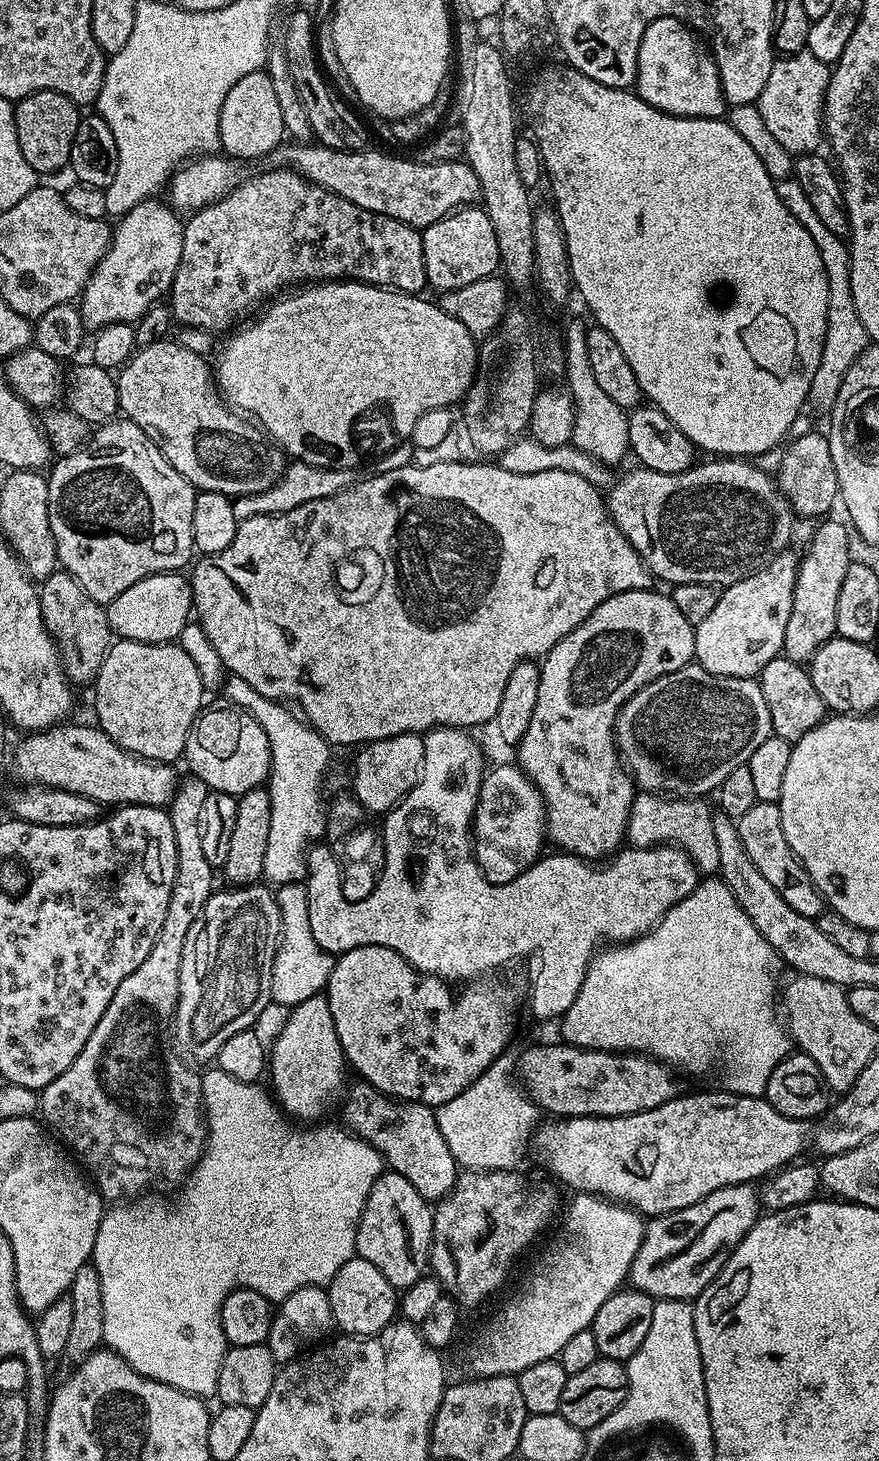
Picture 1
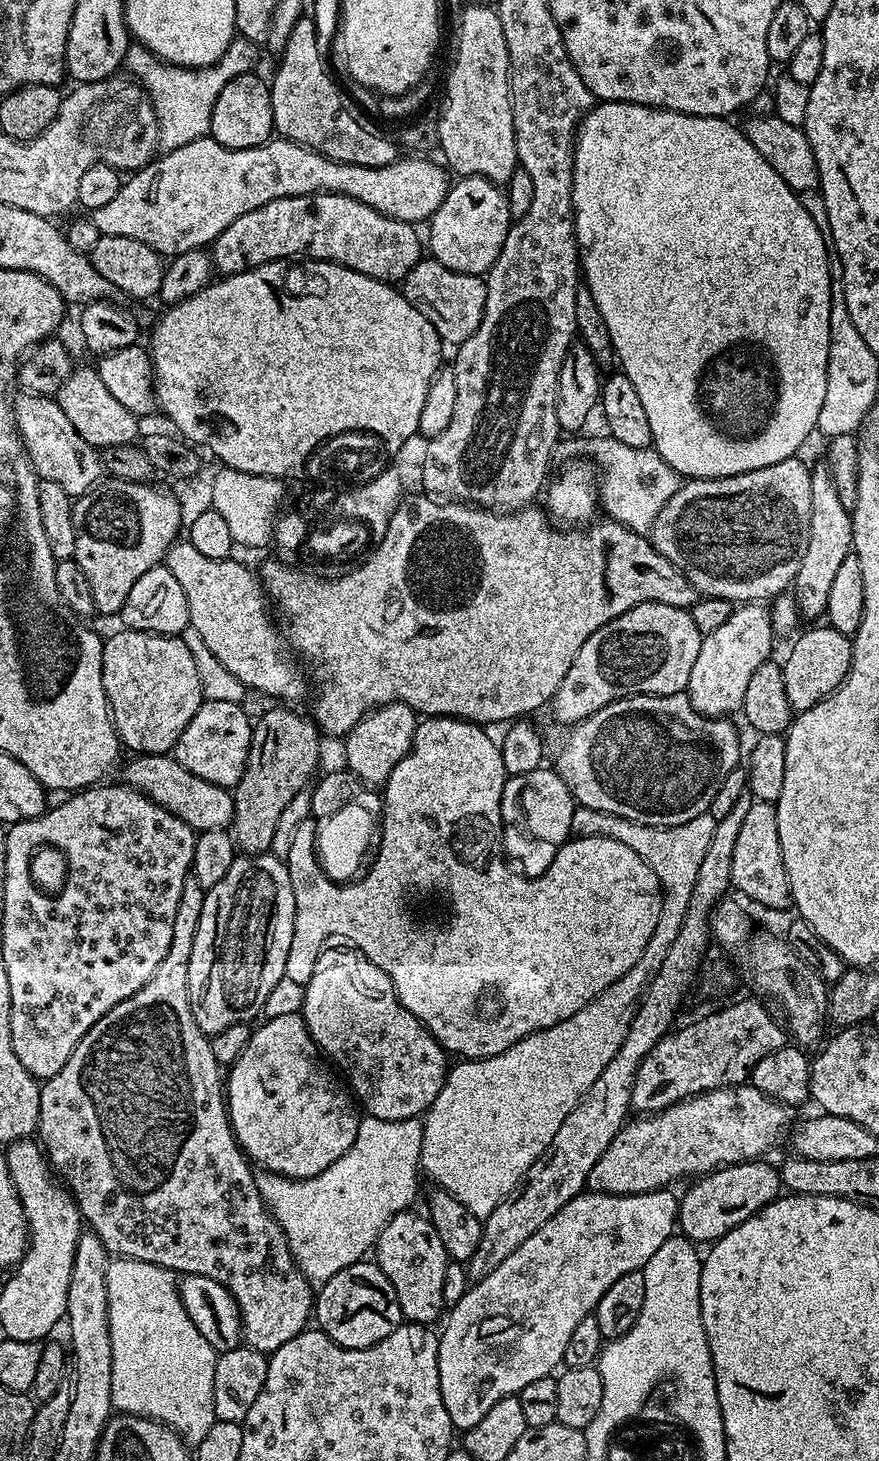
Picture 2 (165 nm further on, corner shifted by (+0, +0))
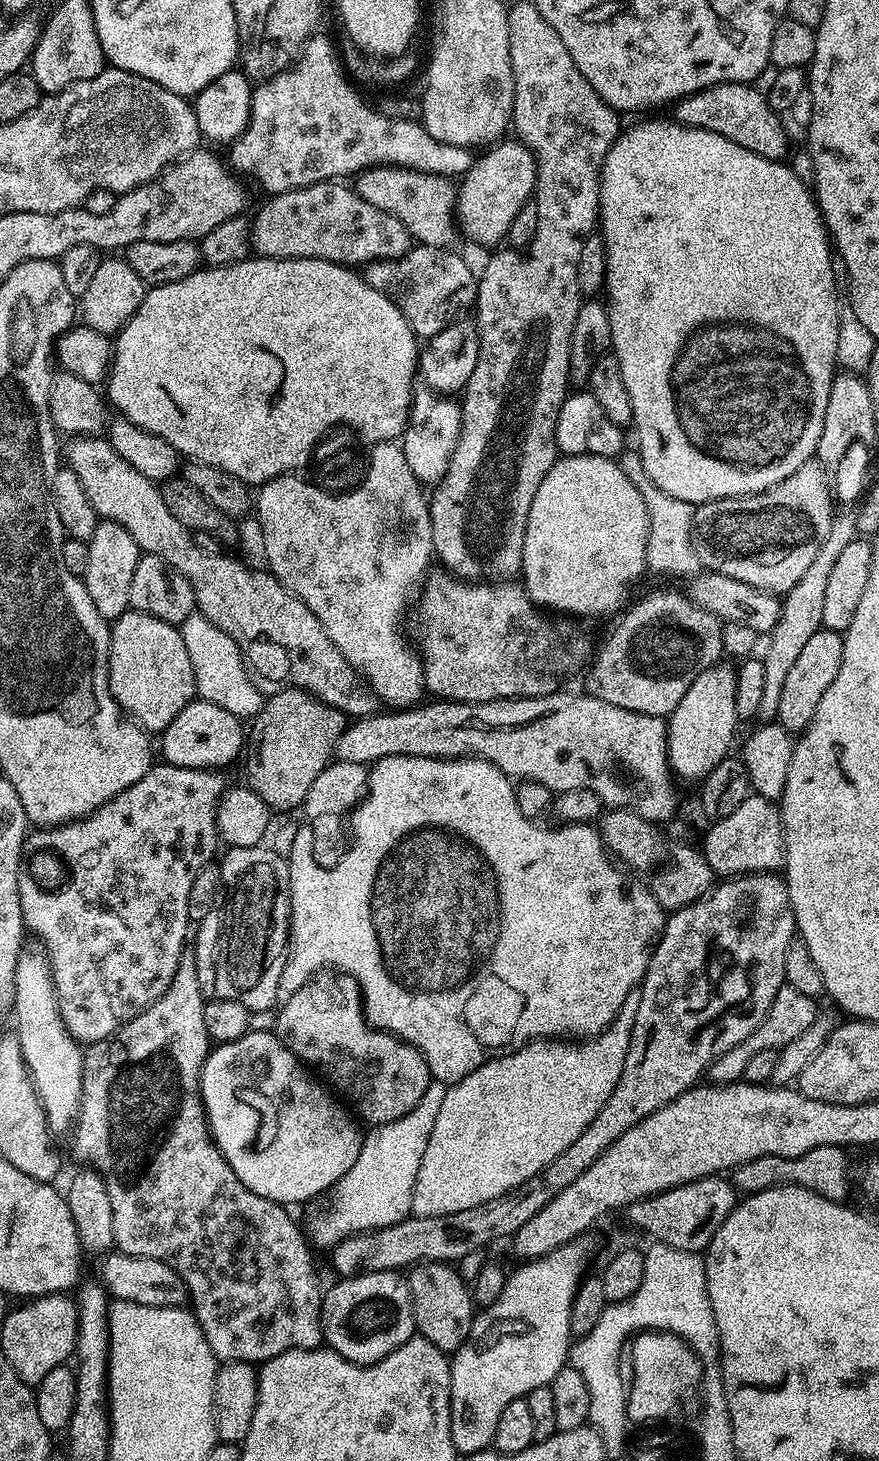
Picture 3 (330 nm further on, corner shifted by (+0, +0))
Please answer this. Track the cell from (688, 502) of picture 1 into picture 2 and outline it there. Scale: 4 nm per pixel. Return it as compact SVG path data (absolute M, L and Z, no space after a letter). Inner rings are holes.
M791 456L774 466L762 466L762 470L746 470L746 474L734 474L722 478L710 478L709 480L685 479L678 491L654 518L654 526L650 533L652 545L670 563L684 575L696 588L697 593L704 596L717 596L723 600L733 602L768 602L781 595L791 585L792 580L798 574L798 566L802 562L804 553L804 541L808 535L808 523L810 522L810 482L812 473L809 465L804 465L800 458Z

